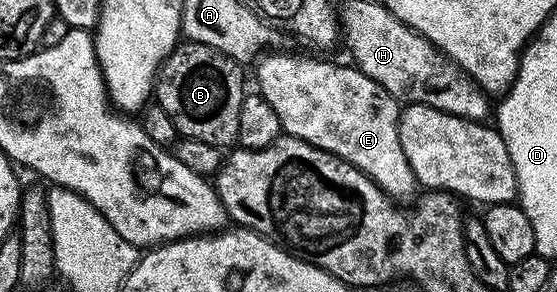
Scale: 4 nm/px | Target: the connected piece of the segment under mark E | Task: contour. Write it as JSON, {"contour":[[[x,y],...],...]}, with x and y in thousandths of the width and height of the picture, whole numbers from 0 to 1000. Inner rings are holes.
{"contour":[[[499,178],[479,182],[461,216],[460,308],[503,397],[508,449],[646,575],[700,678],[741,682],[752,630],[725,534],[725,507],[718,507],[715,339],[634,219],[605,226],[600,212],[492,182]]]}

